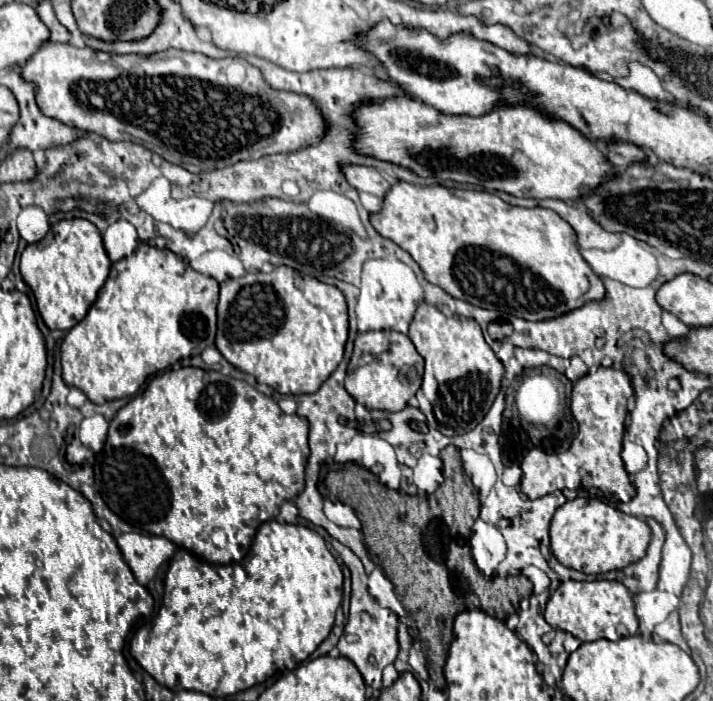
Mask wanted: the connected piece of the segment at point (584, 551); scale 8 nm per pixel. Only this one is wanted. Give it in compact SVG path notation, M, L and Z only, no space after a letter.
M576 497L566 501L552 517L550 523L550 549L554 557L564 565L584 573L608 573L624 569L644 557L652 533L644 519L626 515L596 497Z

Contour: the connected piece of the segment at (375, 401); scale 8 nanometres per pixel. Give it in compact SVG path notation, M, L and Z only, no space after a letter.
M390 329L366 331L354 341L344 387L356 403L366 405L368 409L402 411L408 405L408 399L420 389L422 371L424 359L420 359L420 353L412 347L412 341L406 335Z

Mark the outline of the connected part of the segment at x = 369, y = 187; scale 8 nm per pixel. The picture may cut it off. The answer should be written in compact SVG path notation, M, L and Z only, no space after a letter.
M346 167L344 169L344 175L348 179L348 183L358 189L358 191L366 191L366 193L372 193L380 199L384 199L386 191L392 187L390 181L386 181L376 169L370 169L370 167Z

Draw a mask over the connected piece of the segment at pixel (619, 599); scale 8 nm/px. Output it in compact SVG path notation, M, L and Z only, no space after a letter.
M566 581L550 595L544 619L554 629L568 631L580 641L618 641L638 633L632 595L620 581Z

